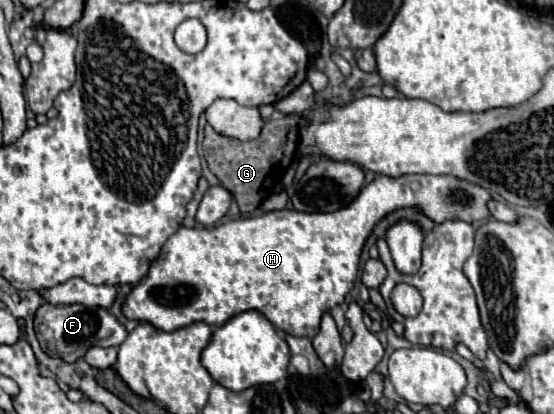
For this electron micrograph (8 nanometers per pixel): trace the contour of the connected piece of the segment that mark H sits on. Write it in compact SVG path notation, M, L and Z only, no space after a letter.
M402 175L376 179L360 189L360 195L346 207L332 213L302 213L296 209L270 211L260 217L232 219L214 229L208 227L180 227L162 247L162 255L152 261L150 273L138 287L126 297L124 315L136 321L148 321L162 331L182 329L190 323L202 321L208 325L224 325L230 317L242 311L260 311L276 329L296 337L314 337L320 329L320 319L326 311L340 305L346 293L354 285L354 261L356 271L360 263L362 247L372 233L374 225L388 213L402 207L416 207L434 223L444 221L482 221L490 217L488 201L490 193L470 181L462 181L452 175Z

